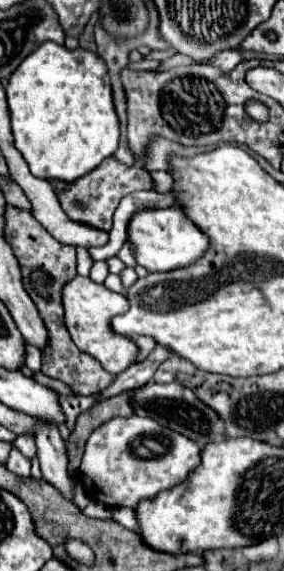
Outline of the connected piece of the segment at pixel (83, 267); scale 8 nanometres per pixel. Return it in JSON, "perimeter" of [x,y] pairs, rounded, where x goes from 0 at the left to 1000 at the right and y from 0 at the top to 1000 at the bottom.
{"perimeter":[[[282,436],[282,457],[275,457],[275,443],[268,443],[268,461],[275,461],[275,482],[310,482],[310,475],[317,475],[317,468],[324,468],[324,454],[317,454],[317,447],[310,447],[310,440],[296,440],[296,436]]]}

